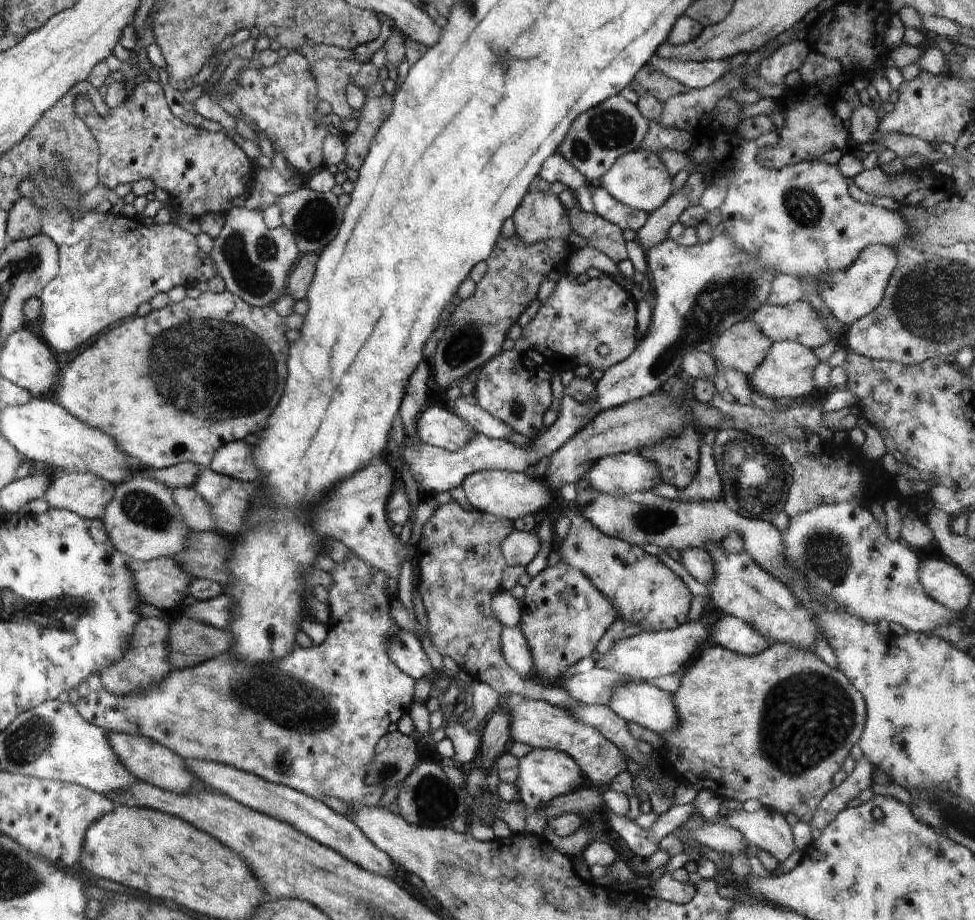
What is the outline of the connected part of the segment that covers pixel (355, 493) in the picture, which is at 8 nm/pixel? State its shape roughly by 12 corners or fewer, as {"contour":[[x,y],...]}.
{"contour":[[386,458],[314,510],[314,530],[399,578],[407,548],[386,528]]}

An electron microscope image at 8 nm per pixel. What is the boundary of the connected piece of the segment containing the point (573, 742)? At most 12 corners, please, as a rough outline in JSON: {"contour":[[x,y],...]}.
{"contour":[[504,695],[512,742],[569,754],[588,783],[627,770],[624,752],[570,711]]}

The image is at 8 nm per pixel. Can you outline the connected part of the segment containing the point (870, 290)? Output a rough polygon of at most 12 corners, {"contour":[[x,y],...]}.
{"contour":[[869,245],[846,271],[817,277],[818,293],[847,327],[882,302],[897,266]]}

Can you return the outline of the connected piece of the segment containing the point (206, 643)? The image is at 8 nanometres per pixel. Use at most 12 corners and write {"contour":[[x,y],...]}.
{"contour":[[183,615],[169,626],[174,669],[229,653],[230,632]]}

